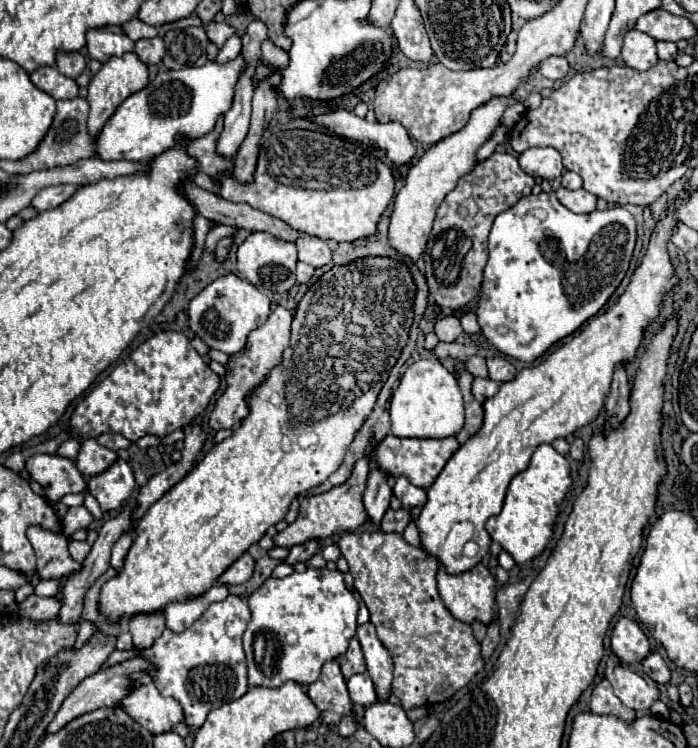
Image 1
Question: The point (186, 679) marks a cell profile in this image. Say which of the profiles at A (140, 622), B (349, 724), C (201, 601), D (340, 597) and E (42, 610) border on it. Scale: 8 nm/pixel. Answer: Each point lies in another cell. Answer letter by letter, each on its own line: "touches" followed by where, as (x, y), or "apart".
A: touches (156, 639)
B: apart
C: touches (198, 618)
D: touches (242, 644)
E: apart

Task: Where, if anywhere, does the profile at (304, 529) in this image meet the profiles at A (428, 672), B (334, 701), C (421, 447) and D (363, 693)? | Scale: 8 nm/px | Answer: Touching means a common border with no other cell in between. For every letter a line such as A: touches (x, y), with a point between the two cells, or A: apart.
A: touches (349, 531)
B: apart
C: touches (372, 453)
D: apart

